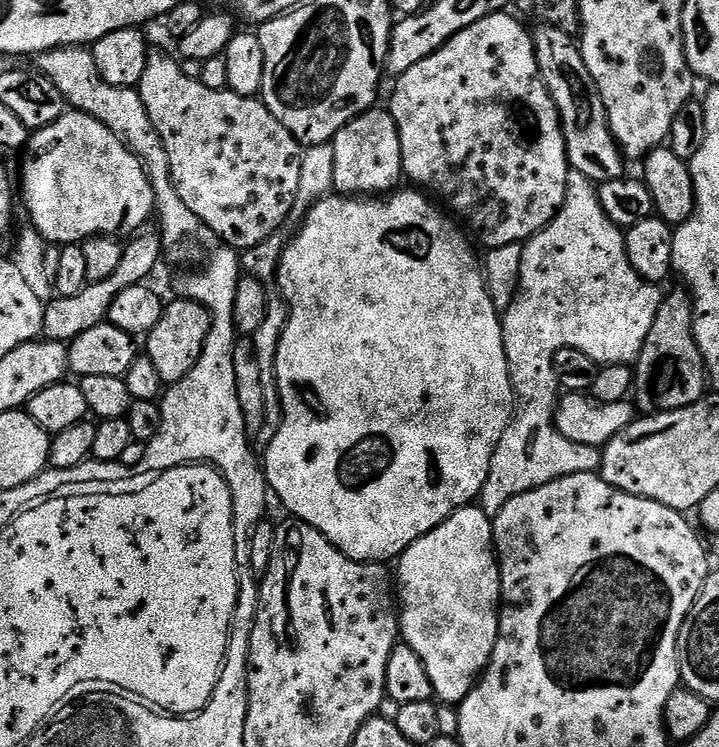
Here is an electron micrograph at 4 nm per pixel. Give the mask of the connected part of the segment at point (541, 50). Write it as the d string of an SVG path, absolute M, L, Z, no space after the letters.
M540 26L537 29L532 37L532 45L536 48L540 78L560 115L560 129L564 131L569 165L593 182L621 179L625 175L626 160L616 139L612 137L608 115L599 94L592 87L579 43L557 28Z

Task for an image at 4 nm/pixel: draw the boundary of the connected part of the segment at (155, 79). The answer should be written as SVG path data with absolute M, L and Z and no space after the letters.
M156 50L149 51L138 91L158 138L162 138L162 146L166 146L174 190L178 190L178 198L186 202L189 210L194 210L217 241L237 250L259 249L285 227L284 223L289 223L298 182L302 179L304 148L294 134L270 114L263 99L239 96L231 90L210 90L202 81L186 78L183 67L173 60Z

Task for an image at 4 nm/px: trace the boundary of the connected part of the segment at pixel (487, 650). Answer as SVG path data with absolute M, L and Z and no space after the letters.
M479 506L459 508L454 515L443 520L434 530L430 530L425 536L418 538L412 543L398 557L396 566L396 572L394 568L394 580L398 585L398 619L400 621L400 636L403 643L408 644L410 650L414 650L414 654L418 654L418 658L422 658L422 666L426 666L426 674L430 674L430 682L432 683L435 699L437 701L445 700L446 703L452 704L452 706L459 706L468 697L468 692L472 689L472 685L476 683L478 677L487 668L492 657L492 651L496 645L496 639L500 637L500 609L502 607L500 598L500 565L496 563L496 554L492 543L492 520L489 513Z

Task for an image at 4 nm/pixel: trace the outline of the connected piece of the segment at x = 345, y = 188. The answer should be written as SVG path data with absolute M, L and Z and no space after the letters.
M369 110L354 118L332 141L334 188L340 194L388 194L402 180L402 150L391 111Z

